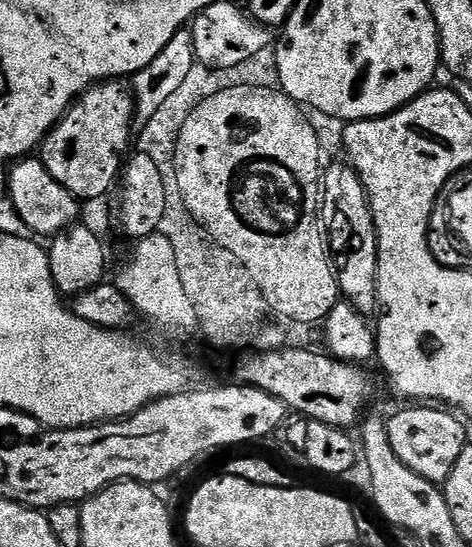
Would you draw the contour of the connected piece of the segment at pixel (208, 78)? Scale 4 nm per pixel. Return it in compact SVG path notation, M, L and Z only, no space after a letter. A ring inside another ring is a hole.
M269 46L260 49L260 53L255 53L252 57L248 57L248 61L244 61L232 69L208 69L196 65L192 69L192 73L188 73L188 78L180 81L180 89L176 89L176 93L172 93L172 97L168 97L168 101L164 101L164 105L160 105L160 109L156 109L156 113L152 113L150 120L141 124L142 132L139 135L137 132L136 135L137 150L143 155L152 157L152 161L156 161L162 175L173 176L174 154L176 145L180 141L180 129L184 129L184 121L188 121L191 113L208 97L233 87L277 88L278 66L276 65L275 48Z

